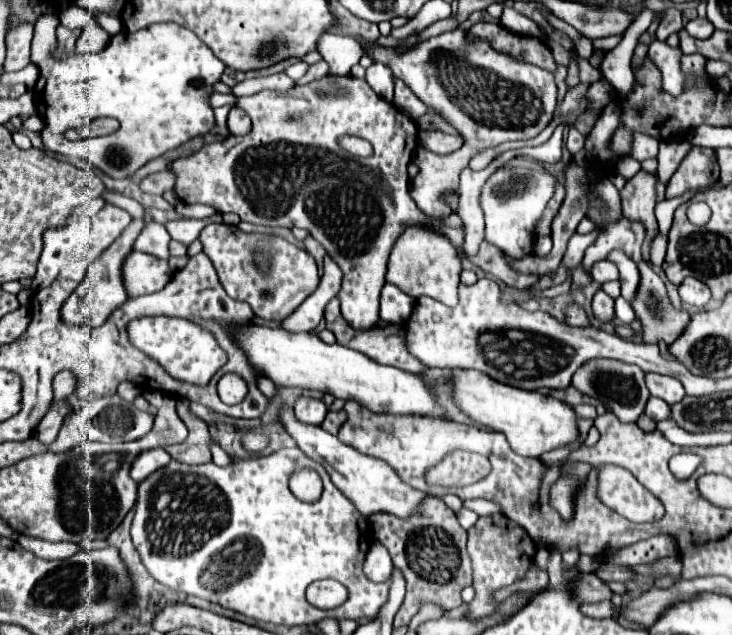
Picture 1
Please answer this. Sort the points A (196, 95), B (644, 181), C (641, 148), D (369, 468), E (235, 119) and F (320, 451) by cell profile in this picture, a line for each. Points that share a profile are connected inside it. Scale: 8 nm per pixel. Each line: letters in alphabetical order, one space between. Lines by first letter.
A
B
C
D F
E

